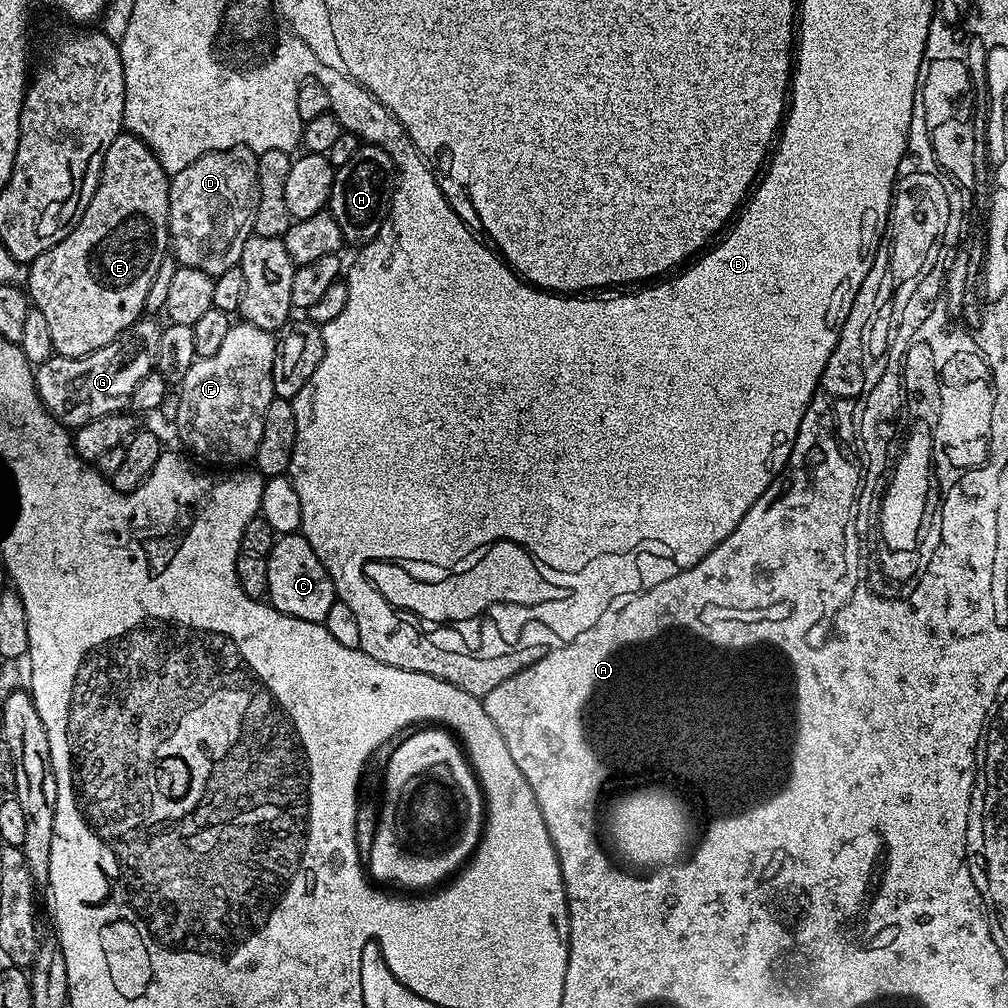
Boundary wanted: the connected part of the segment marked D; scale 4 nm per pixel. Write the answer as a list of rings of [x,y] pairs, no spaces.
[[[248,148],[208,152],[190,162],[186,170],[171,173],[168,238],[177,265],[197,268],[213,278],[239,265],[242,246],[254,235],[252,227],[258,210],[256,158],[257,153]]]

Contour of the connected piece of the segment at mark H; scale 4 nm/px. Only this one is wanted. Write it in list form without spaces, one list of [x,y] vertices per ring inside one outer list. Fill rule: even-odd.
[[[364,144],[334,174],[334,186],[328,199],[327,211],[338,222],[345,241],[349,245],[369,244],[382,230],[382,222],[388,216],[388,203],[392,200],[394,169],[390,154],[373,144]]]

